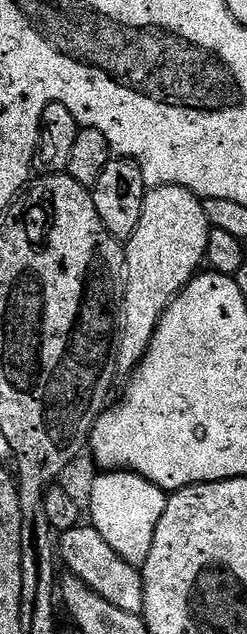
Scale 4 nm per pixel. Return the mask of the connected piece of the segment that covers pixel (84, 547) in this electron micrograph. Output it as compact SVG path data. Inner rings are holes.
M77 526L61 531L58 536L58 556L63 567L65 564L71 575L86 582L86 586L90 586L94 594L106 598L106 602L118 606L118 610L126 610L126 614L143 616L146 590L141 569L126 562L118 554L114 554L106 538L102 538L102 534L98 534L96 528Z

